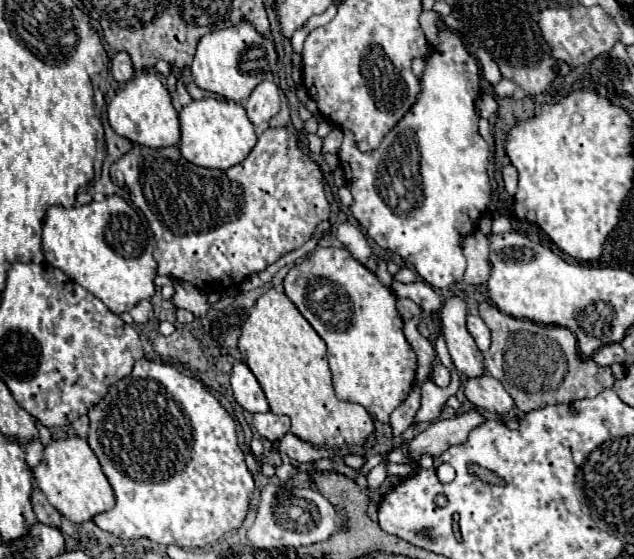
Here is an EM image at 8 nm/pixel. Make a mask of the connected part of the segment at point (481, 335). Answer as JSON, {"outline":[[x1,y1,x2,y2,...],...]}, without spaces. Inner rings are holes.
{"outline":[[468,315,468,331,474,337,476,345,480,347,480,351,488,351,488,347,490,347,490,329,486,327,486,323,478,315]]}

